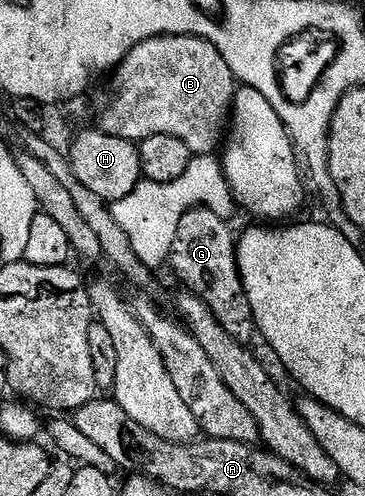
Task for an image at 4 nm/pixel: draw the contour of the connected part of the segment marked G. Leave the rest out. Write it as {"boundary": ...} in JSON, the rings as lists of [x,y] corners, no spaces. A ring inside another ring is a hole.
{"boundary":[[[209,207],[193,208],[192,211],[185,214],[183,221],[179,221],[179,229],[175,229],[175,241],[171,245],[168,266],[173,267],[174,273],[185,282],[184,286],[188,290],[205,302],[207,309],[215,317],[215,321],[219,321],[219,325],[223,325],[223,329],[227,333],[231,333],[231,337],[235,337],[235,341],[249,345],[252,344],[253,335],[255,339],[255,324],[251,313],[251,301],[247,301],[247,293],[243,289],[243,281],[237,264],[235,231],[233,235],[229,226],[230,224],[226,220],[211,213]]]}

